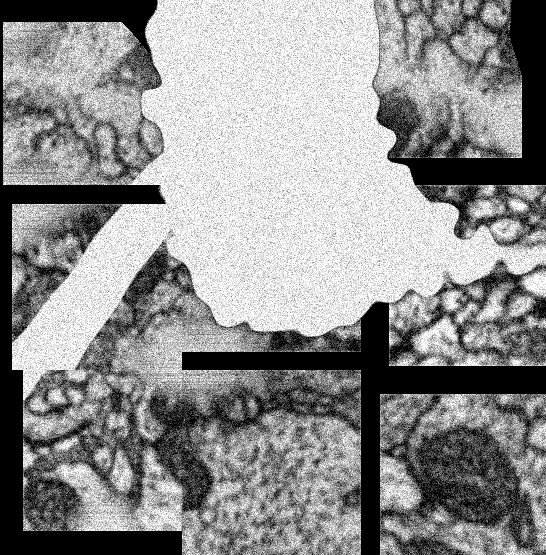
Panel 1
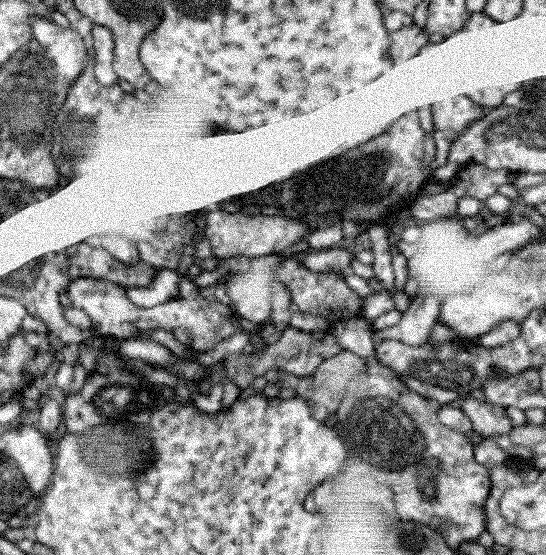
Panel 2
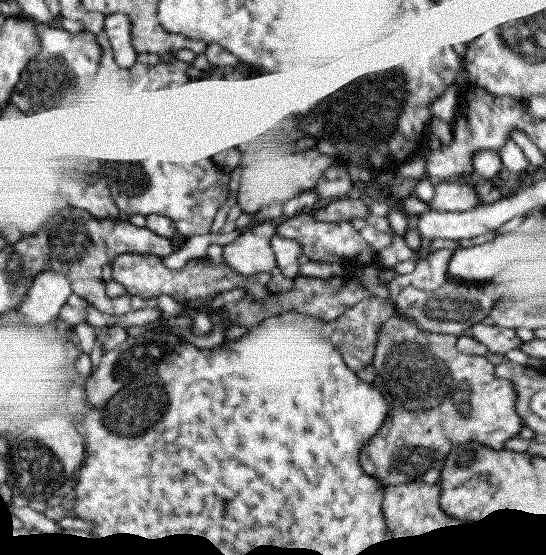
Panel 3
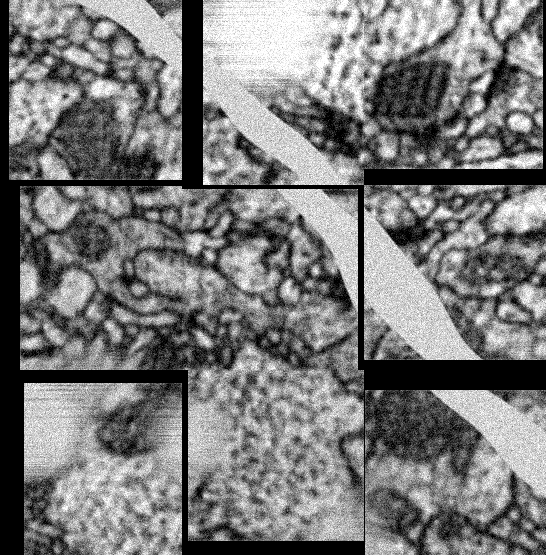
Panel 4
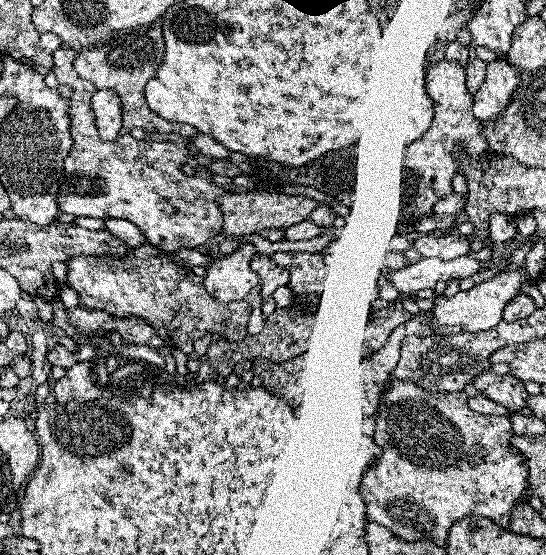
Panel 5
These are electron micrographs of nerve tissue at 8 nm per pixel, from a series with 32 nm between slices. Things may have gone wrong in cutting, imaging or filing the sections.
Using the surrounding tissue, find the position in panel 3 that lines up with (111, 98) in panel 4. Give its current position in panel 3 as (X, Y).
(64, 50)

